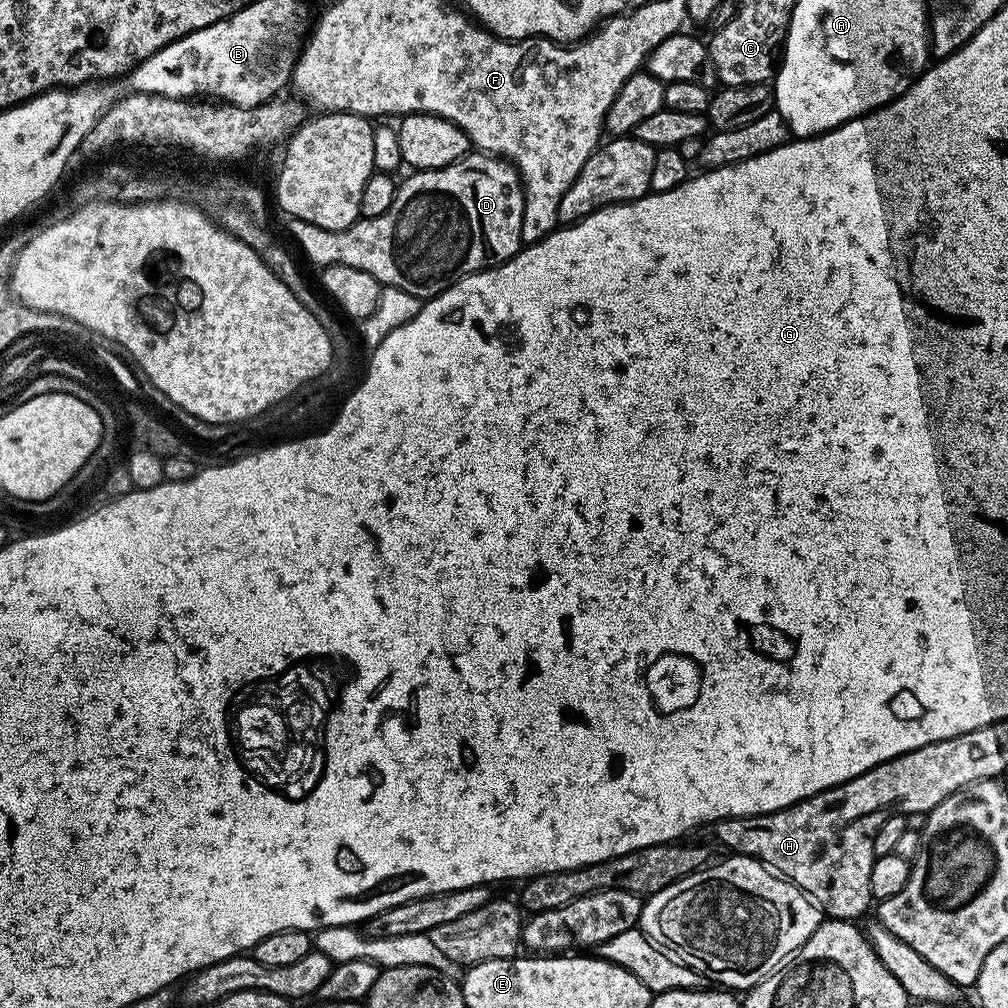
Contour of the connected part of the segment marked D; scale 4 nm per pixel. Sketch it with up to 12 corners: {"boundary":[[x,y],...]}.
{"boundary":[[469,154],[399,181],[390,210],[322,230],[317,269],[421,298],[520,251],[513,164]]}

